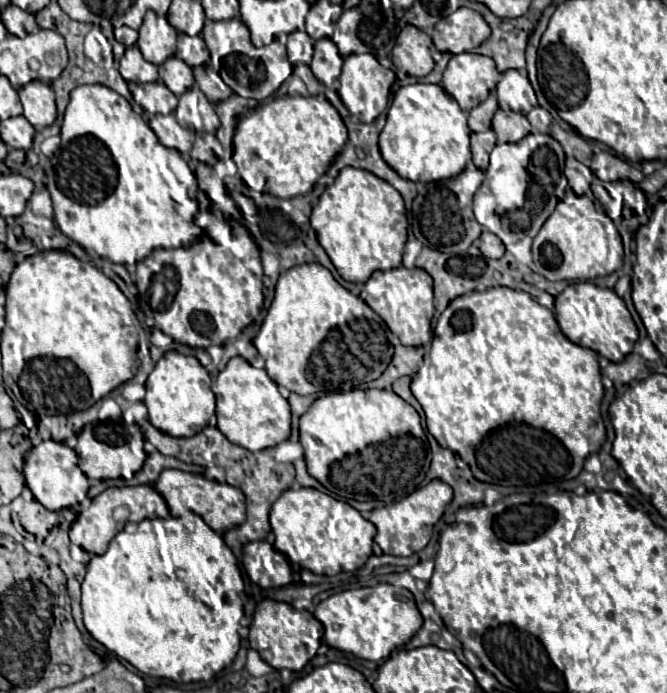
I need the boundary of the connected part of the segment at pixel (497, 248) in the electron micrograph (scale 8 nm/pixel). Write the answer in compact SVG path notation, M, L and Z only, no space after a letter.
M486 230L478 239L479 249L483 257L487 259L499 259L504 254L504 244L496 234Z

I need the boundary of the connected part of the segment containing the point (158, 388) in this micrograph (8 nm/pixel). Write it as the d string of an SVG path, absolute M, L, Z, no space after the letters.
M166 352L150 372L146 380L146 398L144 404L148 408L148 418L152 426L170 436L194 436L208 420L214 416L216 400L210 390L210 374L194 356L184 356L180 352Z

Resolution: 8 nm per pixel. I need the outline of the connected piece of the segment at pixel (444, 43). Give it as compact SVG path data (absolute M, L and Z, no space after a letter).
M458 8L454 14L442 17L434 26L434 46L440 52L462 54L472 52L490 36L490 26L476 10Z

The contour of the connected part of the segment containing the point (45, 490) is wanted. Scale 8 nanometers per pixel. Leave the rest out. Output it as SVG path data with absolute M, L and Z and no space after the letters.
M46 440L40 446L34 446L24 458L22 474L34 498L48 510L62 510L62 508L76 510L80 502L86 500L88 496L88 478L78 468L76 452L70 446L66 446L64 442Z

